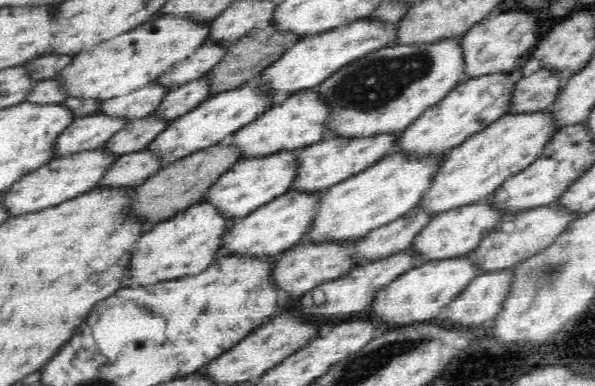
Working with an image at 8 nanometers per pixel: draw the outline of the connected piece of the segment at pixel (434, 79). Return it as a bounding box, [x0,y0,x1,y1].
[314,38,462,140]

